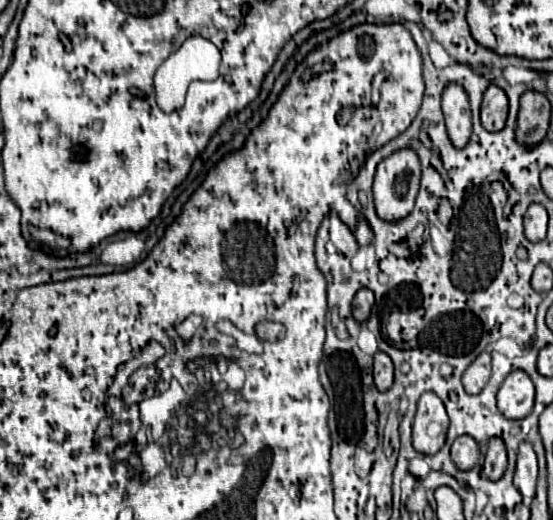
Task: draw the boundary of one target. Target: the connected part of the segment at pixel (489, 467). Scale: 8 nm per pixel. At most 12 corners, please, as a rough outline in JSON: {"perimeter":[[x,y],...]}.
{"perimeter":[[491,438],[483,474],[499,480],[507,468],[505,444]]}

